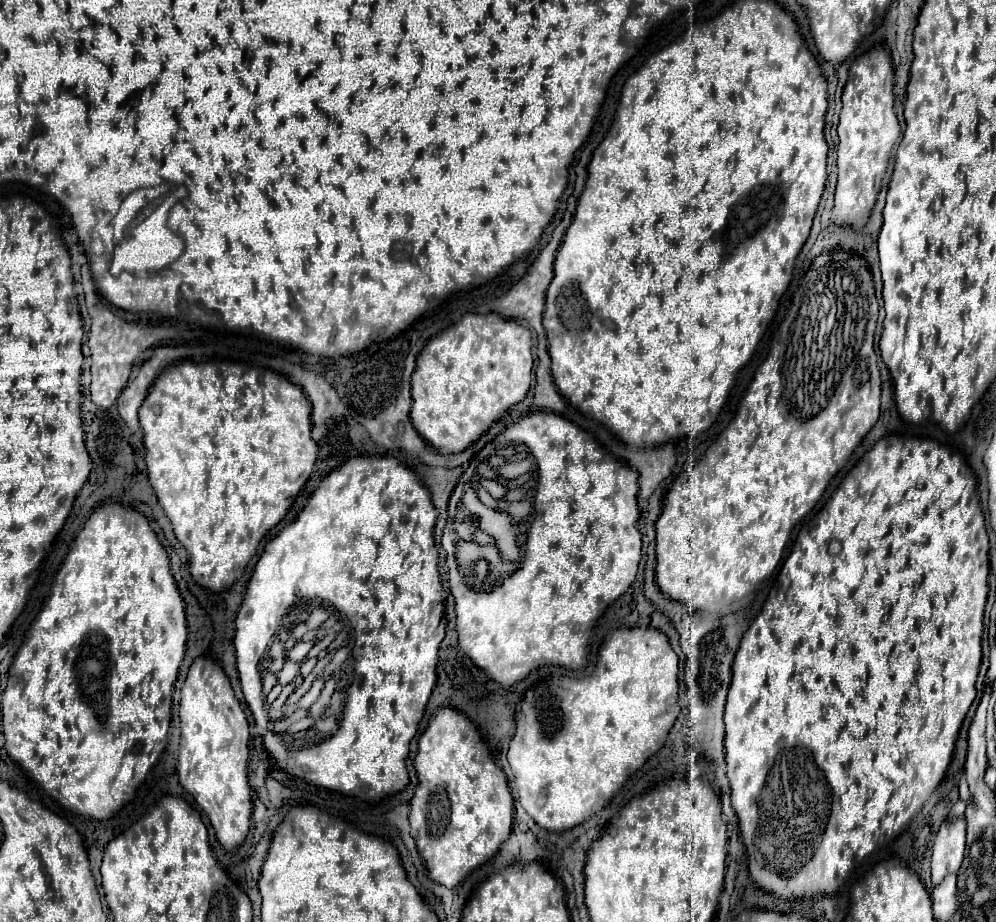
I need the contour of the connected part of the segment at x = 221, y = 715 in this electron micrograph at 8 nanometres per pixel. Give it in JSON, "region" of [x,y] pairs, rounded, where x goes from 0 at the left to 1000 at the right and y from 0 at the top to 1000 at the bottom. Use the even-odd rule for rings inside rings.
{"region":[[[199,714],[191,722],[181,757],[181,820],[177,837],[181,850],[207,881],[217,911],[227,924],[235,924],[247,911],[253,887],[253,855],[249,850],[249,783],[235,757],[225,727],[211,714]]]}

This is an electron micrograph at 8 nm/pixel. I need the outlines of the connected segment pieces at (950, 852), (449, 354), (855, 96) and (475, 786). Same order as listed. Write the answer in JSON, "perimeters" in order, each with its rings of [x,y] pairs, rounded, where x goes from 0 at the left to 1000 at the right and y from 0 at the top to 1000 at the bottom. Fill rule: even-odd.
{"perimeters":[[[[948,892],[940,905],[936,920],[936,959],[942,961],[950,948],[960,948],[966,939],[970,922],[970,892]]],[[[468,341],[462,349],[440,360],[424,377],[414,406],[414,445],[412,453],[418,469],[430,477],[434,486],[444,492],[458,492],[476,482],[490,464],[504,453],[508,445],[524,436],[534,416],[534,367],[532,358],[524,356],[516,347],[508,347],[500,341]]],[[[880,52],[873,59],[867,59],[865,65],[855,67],[841,130],[841,197],[833,234],[833,241],[839,247],[861,252],[869,245],[886,202],[886,191],[892,182],[894,165],[906,152],[904,134],[898,124],[896,93],[896,63],[888,52]]],[[[442,768],[436,774],[422,798],[416,831],[420,837],[420,852],[412,870],[412,905],[418,911],[418,920],[428,937],[432,954],[448,963],[458,963],[472,946],[500,928],[504,915],[514,902],[516,866],[506,837],[496,829],[482,794],[462,770],[456,768]]]]}

